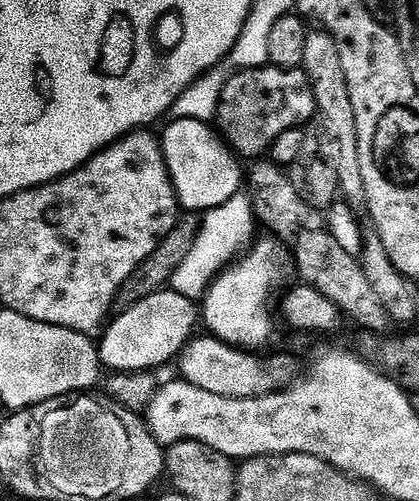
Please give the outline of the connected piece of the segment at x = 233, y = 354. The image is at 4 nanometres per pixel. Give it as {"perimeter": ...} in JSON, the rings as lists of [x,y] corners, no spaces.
{"perimeter":[[[214,336],[207,338],[192,337],[183,348],[183,353],[177,359],[177,367],[181,373],[182,381],[193,384],[197,388],[205,388],[205,392],[213,392],[213,396],[226,398],[256,398],[266,394],[274,394],[291,385],[300,373],[299,366],[287,354],[275,354],[272,358],[254,358],[254,353],[248,352],[238,346],[231,346],[227,342]]]}

